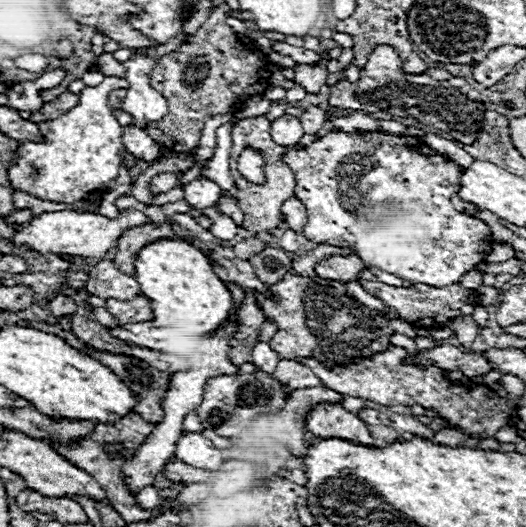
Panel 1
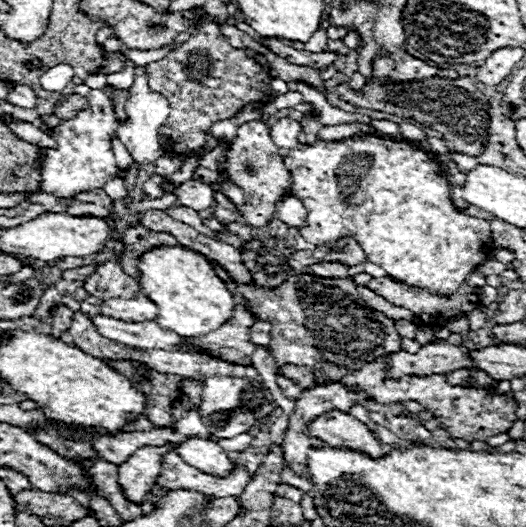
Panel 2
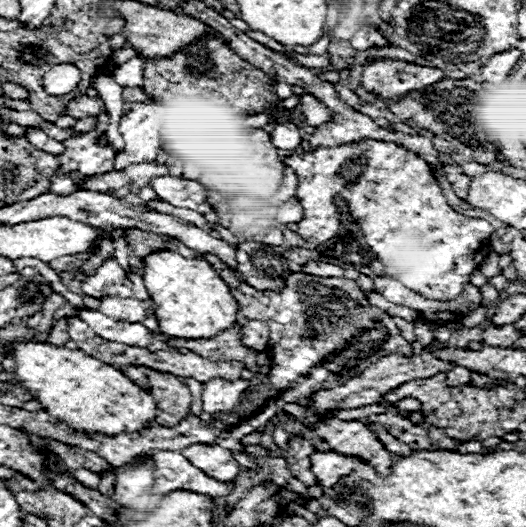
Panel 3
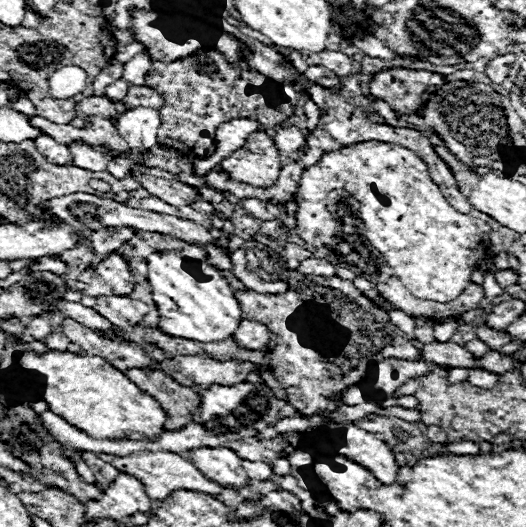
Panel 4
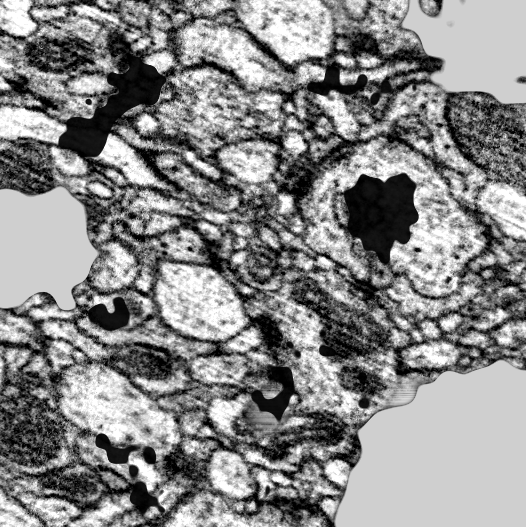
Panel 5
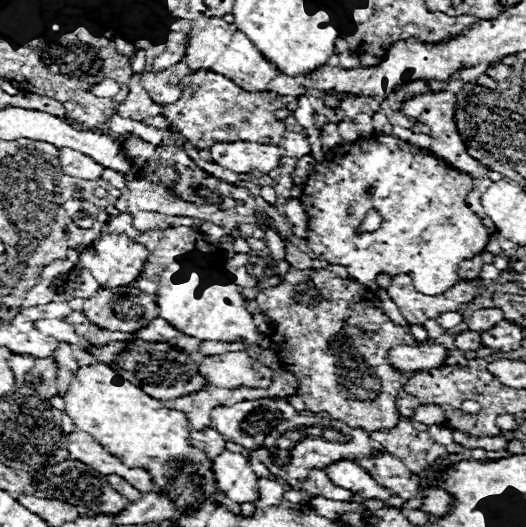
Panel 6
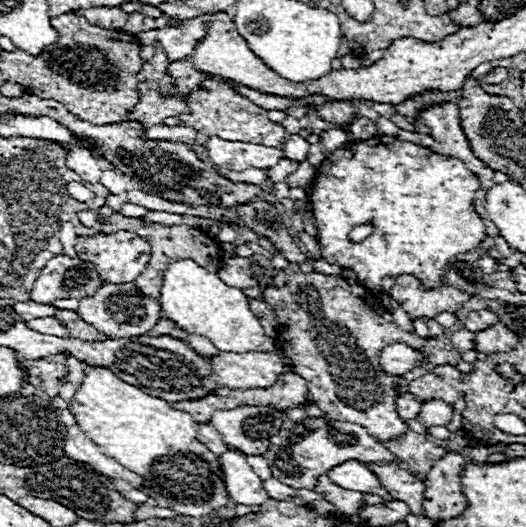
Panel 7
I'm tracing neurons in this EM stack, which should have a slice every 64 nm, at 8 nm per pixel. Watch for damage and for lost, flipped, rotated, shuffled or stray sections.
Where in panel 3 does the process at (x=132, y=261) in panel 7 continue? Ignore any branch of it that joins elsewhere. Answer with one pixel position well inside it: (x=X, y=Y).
(x=111, y=280)

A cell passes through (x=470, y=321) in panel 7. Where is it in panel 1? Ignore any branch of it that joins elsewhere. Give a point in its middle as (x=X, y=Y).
(x=519, y=304)

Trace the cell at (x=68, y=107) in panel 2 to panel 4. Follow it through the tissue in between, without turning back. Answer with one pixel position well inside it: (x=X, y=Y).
(x=95, y=106)

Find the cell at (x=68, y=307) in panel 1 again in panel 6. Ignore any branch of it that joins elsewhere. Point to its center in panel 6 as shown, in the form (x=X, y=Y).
(x=67, y=367)

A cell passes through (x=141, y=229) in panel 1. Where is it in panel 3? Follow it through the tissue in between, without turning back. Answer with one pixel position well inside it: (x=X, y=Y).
(x=140, y=243)

